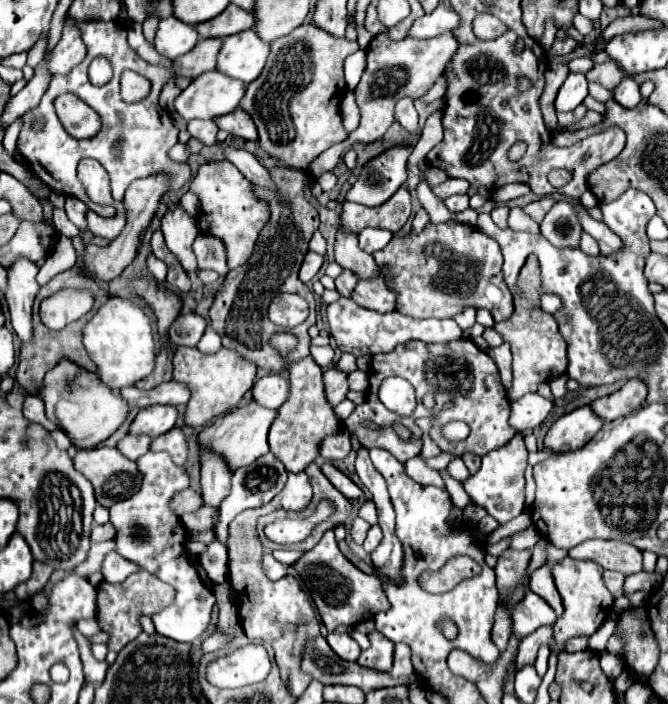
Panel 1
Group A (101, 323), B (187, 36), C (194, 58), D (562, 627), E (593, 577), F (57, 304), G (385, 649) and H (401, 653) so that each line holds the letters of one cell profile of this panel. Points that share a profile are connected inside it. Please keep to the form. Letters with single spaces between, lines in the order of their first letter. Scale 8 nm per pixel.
A
B
C
D E
F
G
H

